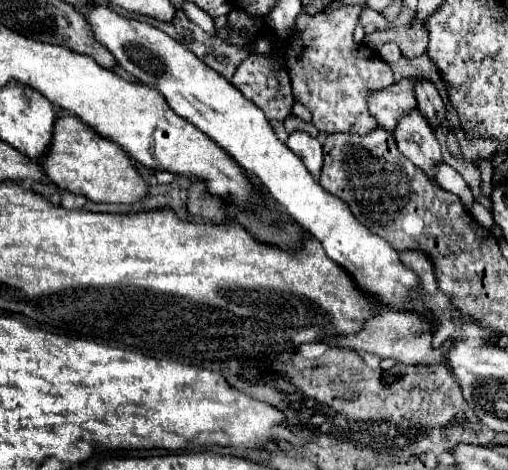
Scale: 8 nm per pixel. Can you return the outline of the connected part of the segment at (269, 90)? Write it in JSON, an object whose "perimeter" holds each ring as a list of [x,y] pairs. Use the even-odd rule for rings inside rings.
{"perimeter":[[[260,54],[248,56],[238,66],[238,70],[232,78],[232,84],[242,92],[244,98],[254,102],[266,114],[268,120],[280,120],[282,122],[292,112],[294,96],[292,96],[292,88],[290,88],[290,78],[288,78],[286,70],[276,66],[276,62],[274,62],[274,58],[270,58],[270,54],[266,54],[266,56],[260,56]]]}

